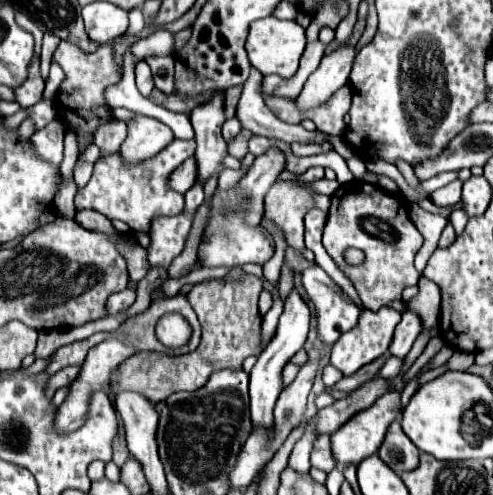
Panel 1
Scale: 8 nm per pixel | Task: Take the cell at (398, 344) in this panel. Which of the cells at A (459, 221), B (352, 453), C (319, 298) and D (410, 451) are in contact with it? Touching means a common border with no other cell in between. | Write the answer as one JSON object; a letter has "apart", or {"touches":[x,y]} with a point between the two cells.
{"A":"apart","B":"apart","C":"apart","D":"apart"}

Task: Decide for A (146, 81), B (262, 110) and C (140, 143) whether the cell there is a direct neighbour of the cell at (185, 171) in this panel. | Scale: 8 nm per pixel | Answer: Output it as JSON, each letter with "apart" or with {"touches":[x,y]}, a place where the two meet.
{"A":"apart","B":"apart","C":"apart"}

